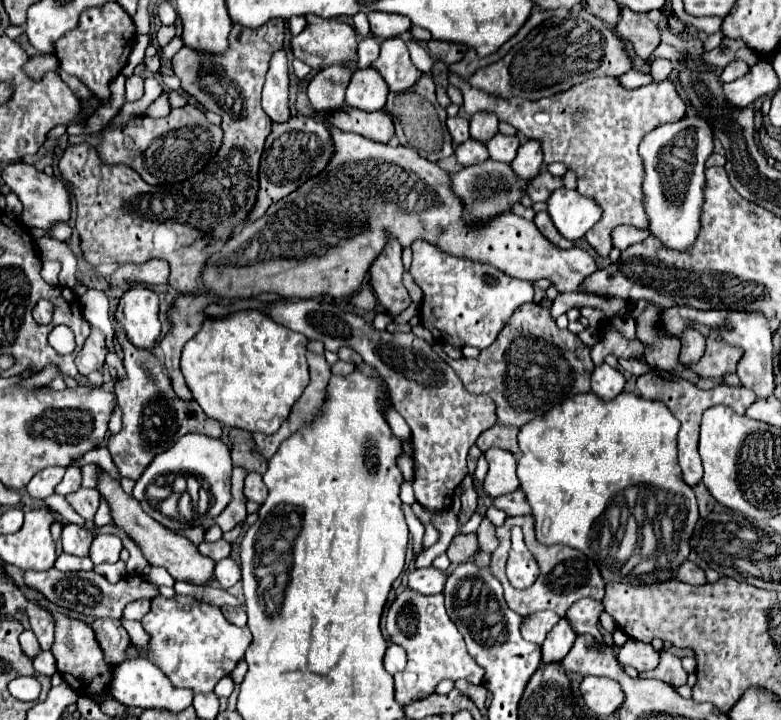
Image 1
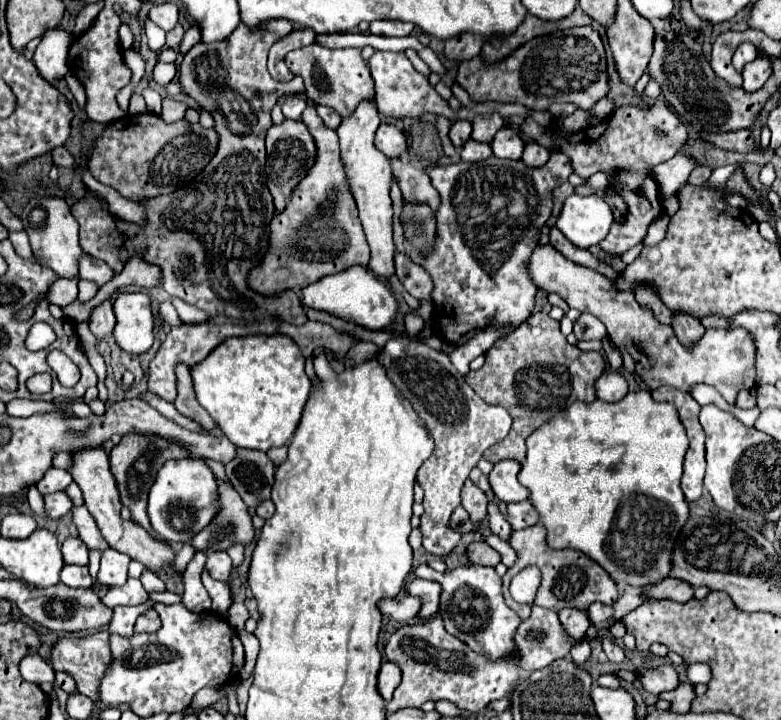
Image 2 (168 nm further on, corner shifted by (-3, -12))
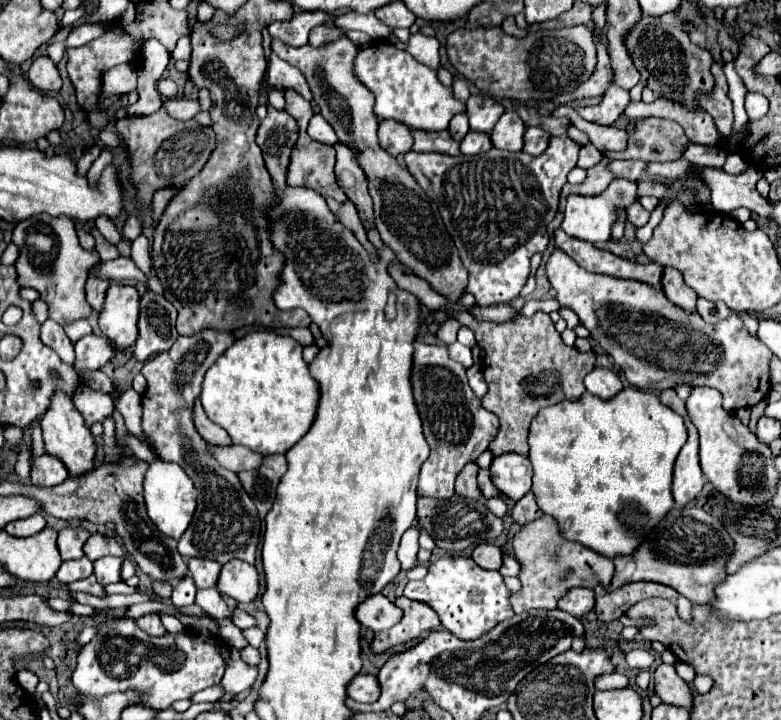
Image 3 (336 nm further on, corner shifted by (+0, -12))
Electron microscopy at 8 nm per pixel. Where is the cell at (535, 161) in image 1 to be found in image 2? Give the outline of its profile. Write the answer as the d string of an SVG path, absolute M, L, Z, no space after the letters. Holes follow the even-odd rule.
M533 141L525 145L525 153L523 153L523 157L521 157L521 161L525 163L525 167L537 169L537 167L545 165L547 159L549 159L549 151L547 151L545 147L541 147L541 145L533 143Z

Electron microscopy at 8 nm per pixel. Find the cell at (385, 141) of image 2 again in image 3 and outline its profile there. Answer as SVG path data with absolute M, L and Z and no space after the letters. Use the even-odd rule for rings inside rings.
M394 119L380 121L378 137L380 137L380 145L394 157L400 153L408 153L414 143L410 127L406 127L404 123L394 123Z

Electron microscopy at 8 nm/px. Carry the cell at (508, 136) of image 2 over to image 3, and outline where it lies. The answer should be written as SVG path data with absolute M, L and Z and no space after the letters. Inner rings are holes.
M506 111L494 125L494 131L490 131L490 139L496 149L522 151L524 131L526 131L524 121L514 111Z

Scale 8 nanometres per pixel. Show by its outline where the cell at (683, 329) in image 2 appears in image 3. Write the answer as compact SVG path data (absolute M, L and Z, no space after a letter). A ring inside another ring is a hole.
M666 267L664 269L664 275L662 275L662 287L664 287L666 297L674 305L678 305L678 307L682 307L686 311L694 311L698 295L696 295L696 291L692 287L688 287L684 283L680 271L674 271L672 267Z

